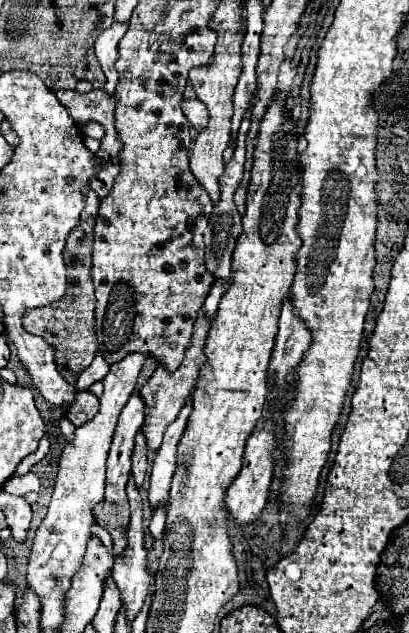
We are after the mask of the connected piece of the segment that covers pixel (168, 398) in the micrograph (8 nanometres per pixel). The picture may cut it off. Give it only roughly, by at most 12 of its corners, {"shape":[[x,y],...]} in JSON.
{"shape":[[200,313],[182,365],[140,389],[142,431],[158,451],[166,427],[196,387],[210,319]]}

